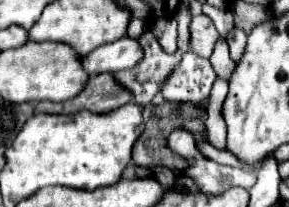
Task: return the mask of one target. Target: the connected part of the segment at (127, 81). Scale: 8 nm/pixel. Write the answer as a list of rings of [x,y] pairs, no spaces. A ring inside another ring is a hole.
[[[147,29],[139,39],[139,45],[143,49],[143,59],[125,71],[113,73],[113,79],[131,91],[133,103],[141,107],[151,107],[155,105],[153,99],[161,91],[163,83],[173,75],[173,71],[179,67],[183,53],[167,53],[155,39],[155,35]]]

